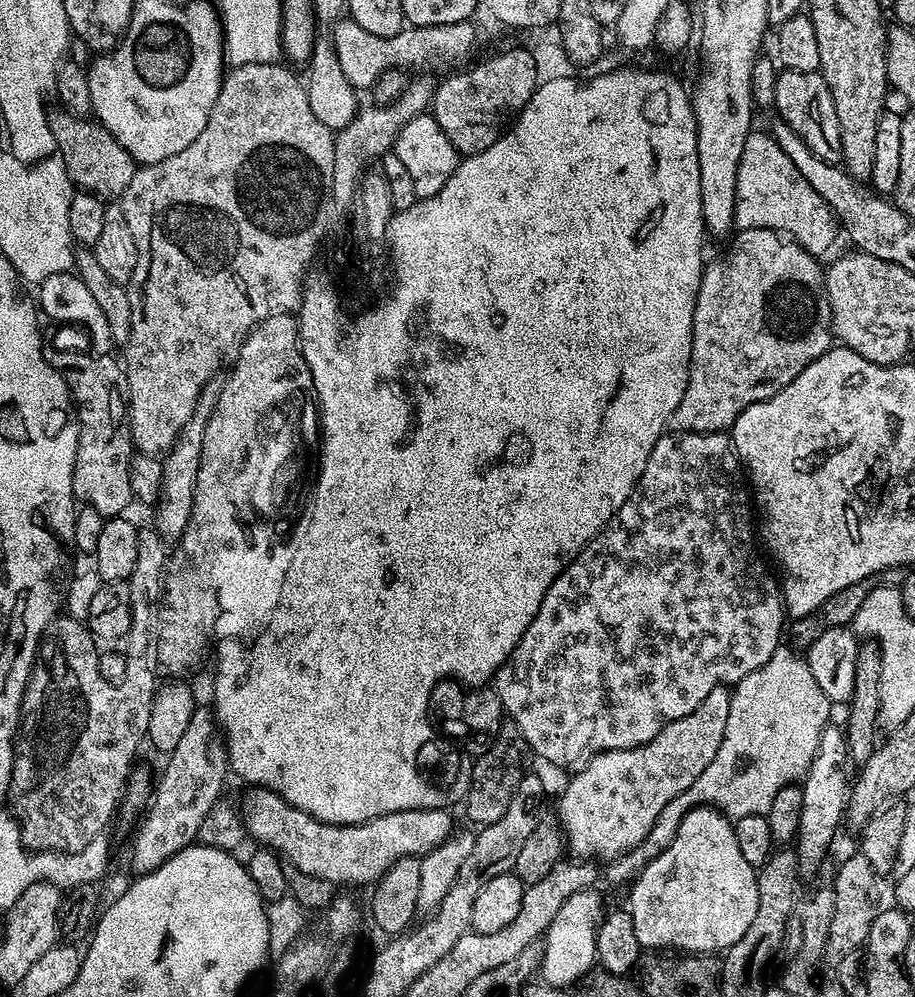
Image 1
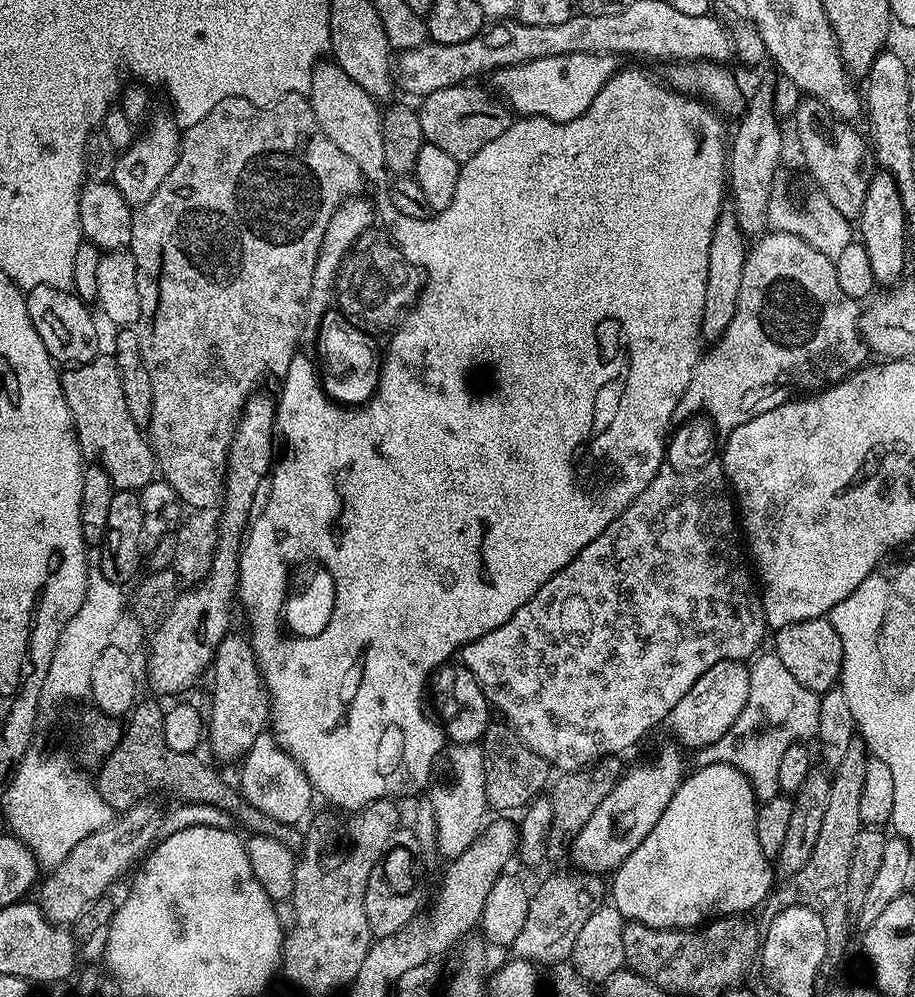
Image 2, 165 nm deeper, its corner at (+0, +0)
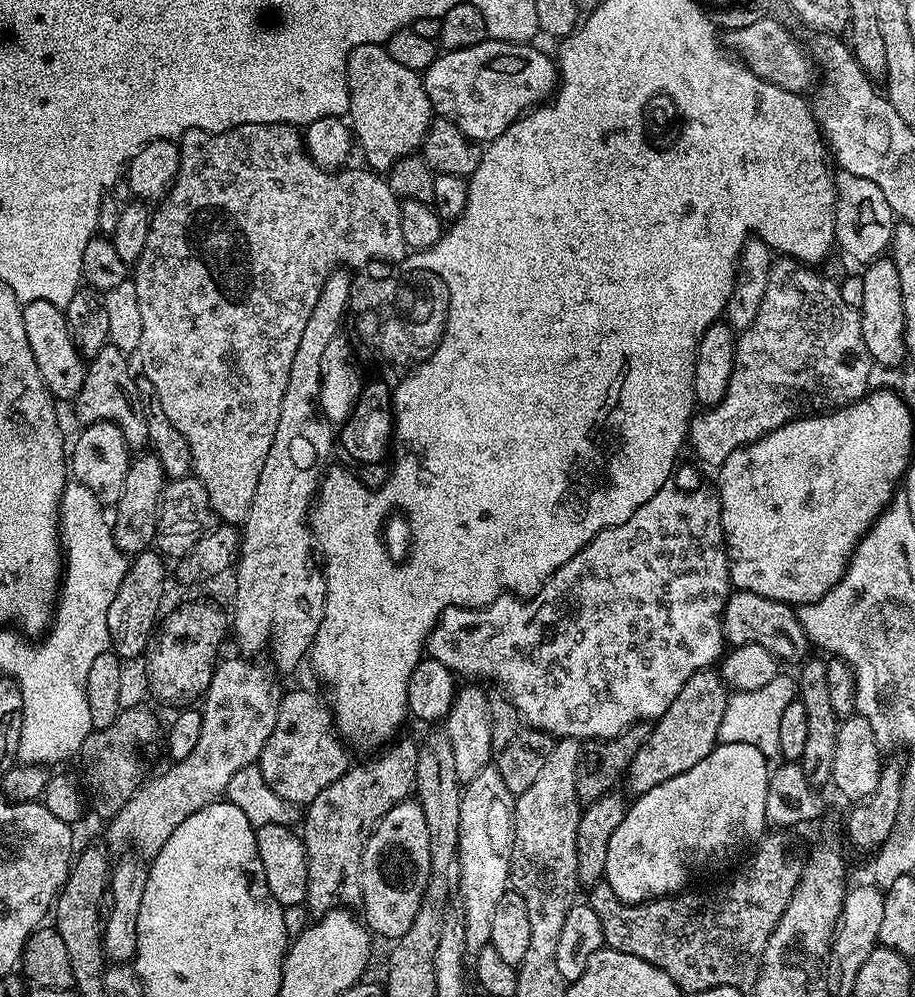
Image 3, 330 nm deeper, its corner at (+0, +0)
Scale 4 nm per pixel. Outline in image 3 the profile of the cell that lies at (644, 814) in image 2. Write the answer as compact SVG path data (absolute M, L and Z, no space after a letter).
M704 668L692 675L690 682L678 690L678 698L674 698L674 702L670 702L667 710L652 724L652 732L646 742L642 742L642 750L634 754L632 765L626 773L626 784L628 780L633 797L640 796L646 790L654 790L654 786L690 770L690 766L698 766L706 754L716 749L718 728L726 713L729 695L730 689L719 671Z

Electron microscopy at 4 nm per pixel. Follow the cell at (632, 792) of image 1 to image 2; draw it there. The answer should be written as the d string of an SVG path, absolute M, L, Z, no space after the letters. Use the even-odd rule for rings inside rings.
M723 660L714 662L686 695L682 702L670 710L666 728L672 731L671 739L685 749L699 750L710 743L718 742L732 726L746 706L750 691L749 665L743 660ZM685 744L685 745L684 745ZM688 747L688 748L687 748Z

